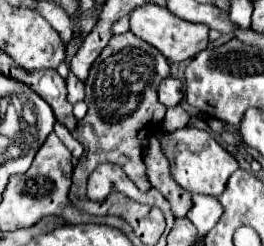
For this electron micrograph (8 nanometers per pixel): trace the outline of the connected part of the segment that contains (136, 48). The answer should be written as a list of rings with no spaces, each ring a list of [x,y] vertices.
[[[124,32],[120,36],[110,38],[108,46],[96,58],[86,78],[88,114],[78,122],[78,128],[72,132],[74,138],[84,146],[84,154],[72,174],[70,186],[72,206],[76,208],[84,206],[86,180],[92,174],[92,170],[102,162],[118,164],[136,186],[140,186],[144,192],[150,190],[144,158],[140,156],[140,144],[156,130],[156,126],[160,126],[166,114],[166,108],[158,102],[156,92],[162,78],[166,78],[168,74],[170,74],[168,60],[148,42],[136,38],[132,32]]]

